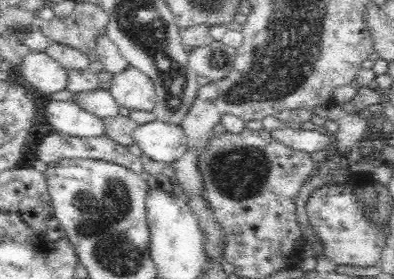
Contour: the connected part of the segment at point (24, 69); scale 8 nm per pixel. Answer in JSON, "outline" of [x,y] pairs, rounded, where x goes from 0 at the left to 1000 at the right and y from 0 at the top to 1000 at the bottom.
{"outline":[[[71,186],[53,219],[53,265],[96,333],[129,341],[168,312],[170,247],[112,186]]]}

